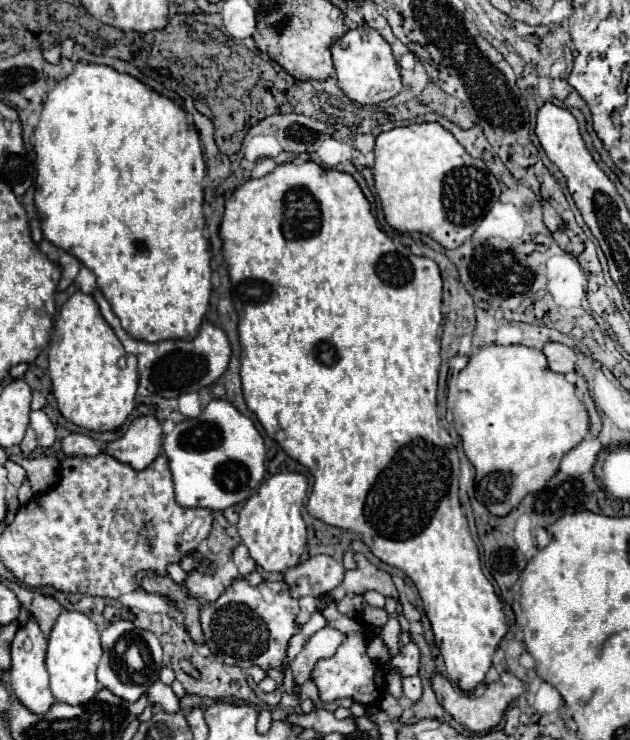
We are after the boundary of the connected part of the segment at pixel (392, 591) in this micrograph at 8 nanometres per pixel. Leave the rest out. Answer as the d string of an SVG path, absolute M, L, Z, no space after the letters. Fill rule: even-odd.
M355 554L357 558L357 568L345 572L345 580L343 584L339 584L339 588L335 588L331 594L325 594L325 598L333 598L333 600L341 600L345 594L355 592L355 594L363 594L367 590L375 590L381 592L383 596L391 596L391 598L399 598L397 588L391 580L391 576L383 570L379 570L377 566L373 566L363 554Z

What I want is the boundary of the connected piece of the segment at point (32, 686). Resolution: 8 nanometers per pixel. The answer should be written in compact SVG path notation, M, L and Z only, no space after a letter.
M29 616L29 620L17 630L13 642L11 642L11 668L5 676L13 692L19 696L19 700L35 714L43 714L49 710L49 706L55 702L51 688L49 688L49 676L45 670L45 650L47 650L47 638L43 636L35 616Z

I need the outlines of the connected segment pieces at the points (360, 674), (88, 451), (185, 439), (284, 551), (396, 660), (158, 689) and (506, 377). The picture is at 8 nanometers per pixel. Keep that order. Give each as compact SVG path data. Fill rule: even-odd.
M329 600L325 604L325 608L321 608L319 612L325 616L327 626L339 630L345 636L345 640L339 646L339 650L335 652L335 656L331 656L327 660L319 660L313 666L311 678L315 680L315 684L319 688L321 700L333 702L337 698L353 698L355 702L361 702L361 704L377 704L385 692L385 674L383 674L383 668L377 662L373 662L367 654L367 626L359 618L341 614L333 600Z
M69 434L67 438L61 440L61 450L59 452L63 456L97 456L101 452L101 448L89 436Z
M211 400L207 408L195 420L183 420L175 424L173 432L163 438L163 450L169 458L169 468L175 482L175 500L185 508L209 508L209 510L225 510L233 504L239 504L255 492L259 482L265 476L265 444L263 436L255 428L253 420L241 414L233 404L225 400Z
M279 472L265 480L259 490L245 502L239 512L239 536L249 548L249 556L265 572L285 572L299 564L305 552L307 530L301 516L303 501L307 497L307 478L299 472Z
M413 642L405 644L399 650L399 654L389 658L387 670L391 670L391 668L397 668L401 672L401 676L415 676L419 670L419 648Z
M159 680L155 684L151 684L151 688L147 690L147 698L149 698L151 706L161 708L165 712L177 712L179 710L179 700L173 694L171 686L167 686L167 684L159 682Z
M485 346L475 352L457 378L457 403L448 404L447 416L455 416L465 456L475 466L479 502L495 516L509 514L527 494L541 490L557 472L561 458L575 448L589 432L589 416L583 402L575 396L575 386L563 374L547 366L541 350L527 346Z

